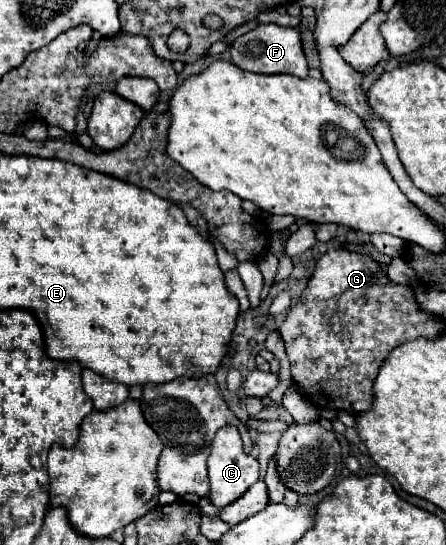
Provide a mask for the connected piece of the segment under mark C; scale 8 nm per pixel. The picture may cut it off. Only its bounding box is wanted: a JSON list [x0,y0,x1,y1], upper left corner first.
[207,426,259,510]

